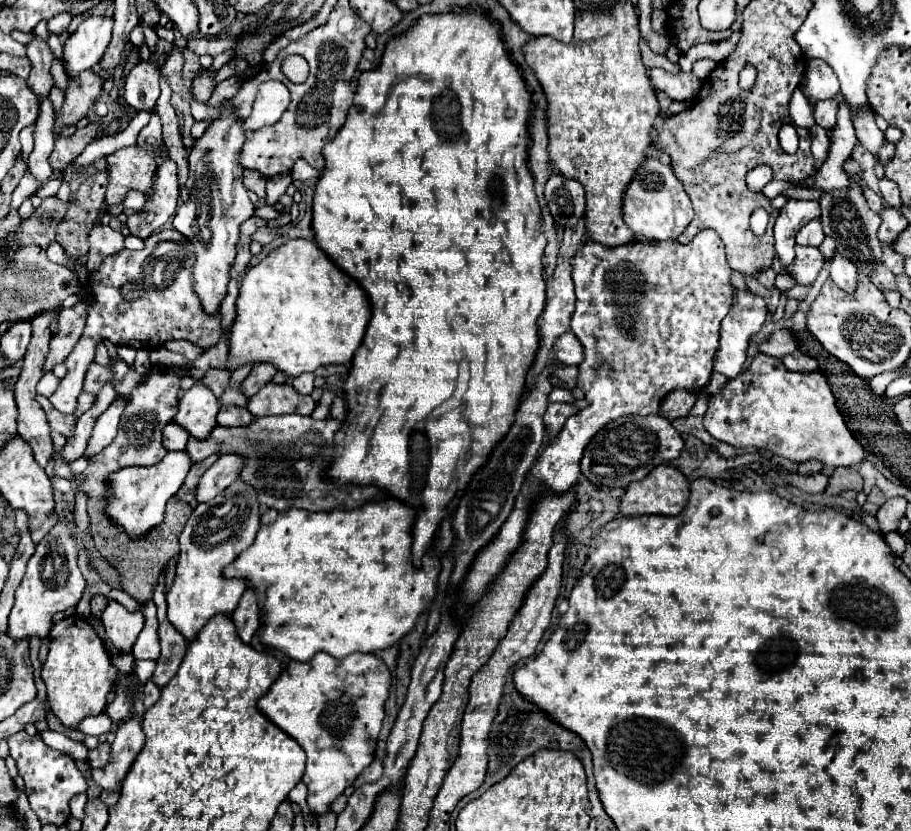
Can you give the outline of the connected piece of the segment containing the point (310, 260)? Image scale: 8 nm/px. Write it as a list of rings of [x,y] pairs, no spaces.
[[[291,239],[285,245],[273,249],[255,267],[251,267],[241,281],[235,309],[237,317],[231,327],[229,357],[225,369],[235,371],[243,365],[271,363],[277,371],[291,379],[301,373],[315,371],[321,365],[349,365],[357,347],[363,341],[371,317],[369,299],[359,283],[355,283],[353,277],[349,277],[329,257],[325,257],[317,243],[309,239]]]

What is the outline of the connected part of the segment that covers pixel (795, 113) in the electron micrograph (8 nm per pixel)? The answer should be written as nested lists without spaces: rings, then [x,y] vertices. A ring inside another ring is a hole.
[[[795,89],[791,103],[789,103],[789,117],[797,127],[813,127],[815,119],[813,119],[813,109],[809,105],[809,101],[803,97],[801,89]]]

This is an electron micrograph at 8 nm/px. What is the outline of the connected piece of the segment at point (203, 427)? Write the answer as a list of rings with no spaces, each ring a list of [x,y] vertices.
[[[195,383],[179,401],[179,411],[173,417],[173,423],[183,427],[195,439],[209,439],[211,431],[217,427],[217,413],[219,401],[207,389]]]

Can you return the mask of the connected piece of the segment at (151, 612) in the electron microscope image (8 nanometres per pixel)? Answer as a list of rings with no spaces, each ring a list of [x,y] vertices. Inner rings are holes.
[[[153,601],[145,605],[143,615],[147,617],[143,631],[139,633],[139,639],[135,643],[133,655],[135,659],[159,659],[159,637],[157,637],[157,615],[155,615],[155,605]]]

